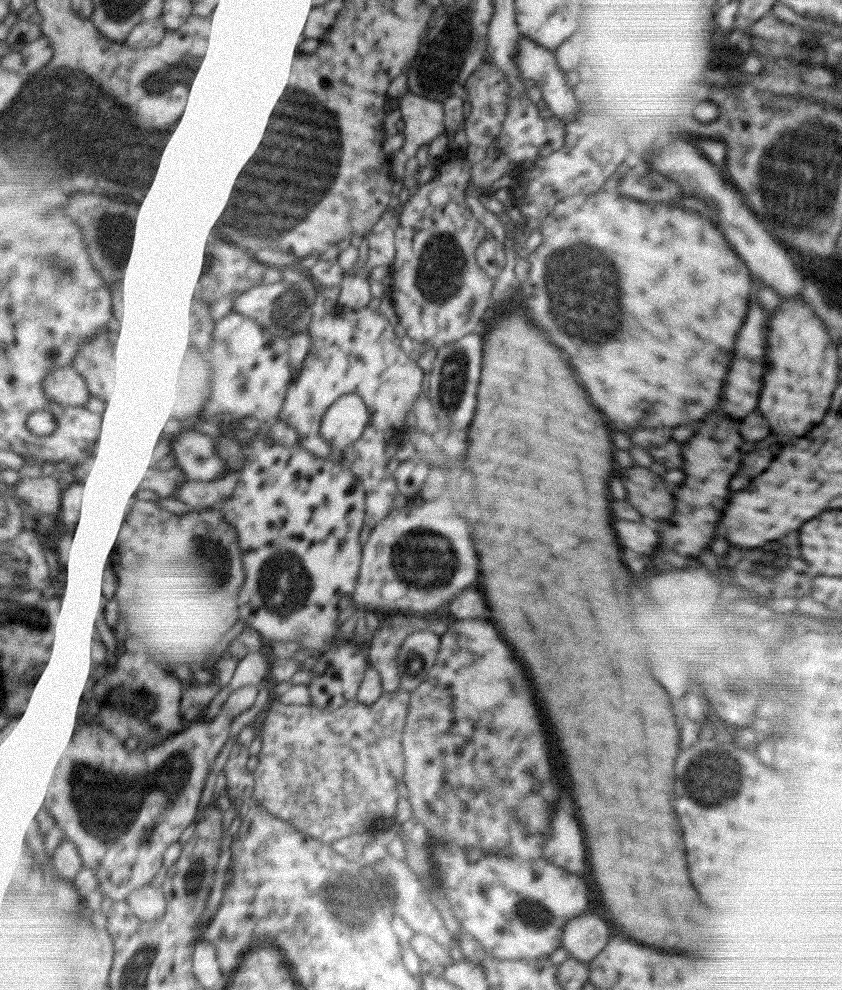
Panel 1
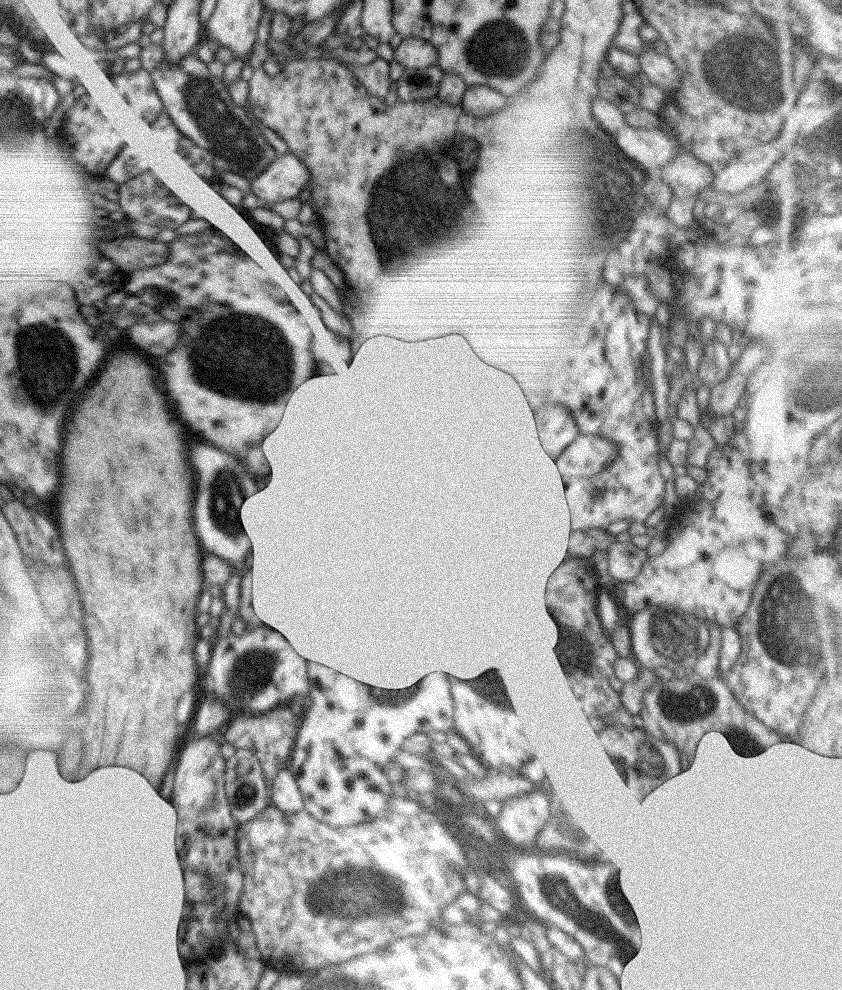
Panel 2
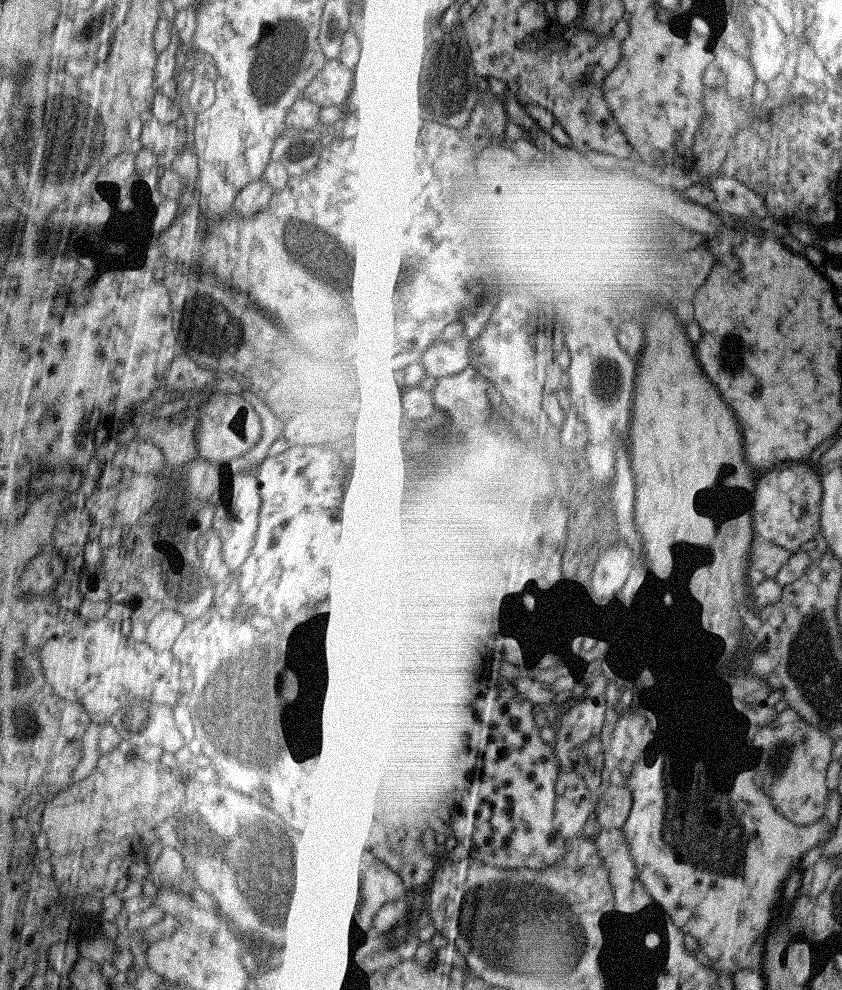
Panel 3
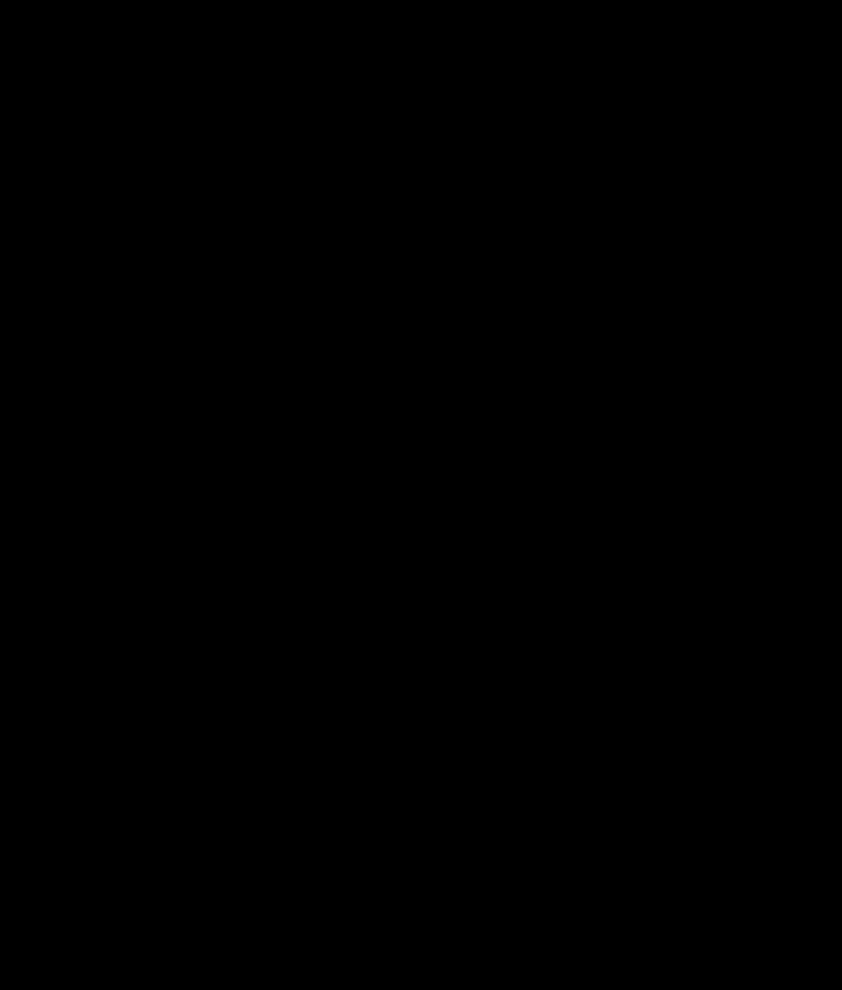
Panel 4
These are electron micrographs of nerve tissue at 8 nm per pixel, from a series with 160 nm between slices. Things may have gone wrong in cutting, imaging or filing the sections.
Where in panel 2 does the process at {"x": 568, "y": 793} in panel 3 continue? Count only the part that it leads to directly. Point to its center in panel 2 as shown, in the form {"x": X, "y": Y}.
{"x": 285, "y": 793}

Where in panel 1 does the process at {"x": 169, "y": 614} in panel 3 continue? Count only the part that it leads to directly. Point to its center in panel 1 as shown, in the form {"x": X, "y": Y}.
{"x": 40, "y": 495}

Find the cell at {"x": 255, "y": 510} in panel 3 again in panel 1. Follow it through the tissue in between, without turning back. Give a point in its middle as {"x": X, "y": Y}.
{"x": 193, "y": 453}

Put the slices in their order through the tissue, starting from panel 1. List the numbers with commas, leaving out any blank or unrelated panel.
1, 2, 3

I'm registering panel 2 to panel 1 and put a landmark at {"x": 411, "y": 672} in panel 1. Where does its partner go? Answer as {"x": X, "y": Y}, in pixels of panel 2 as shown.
{"x": 244, "y": 792}

